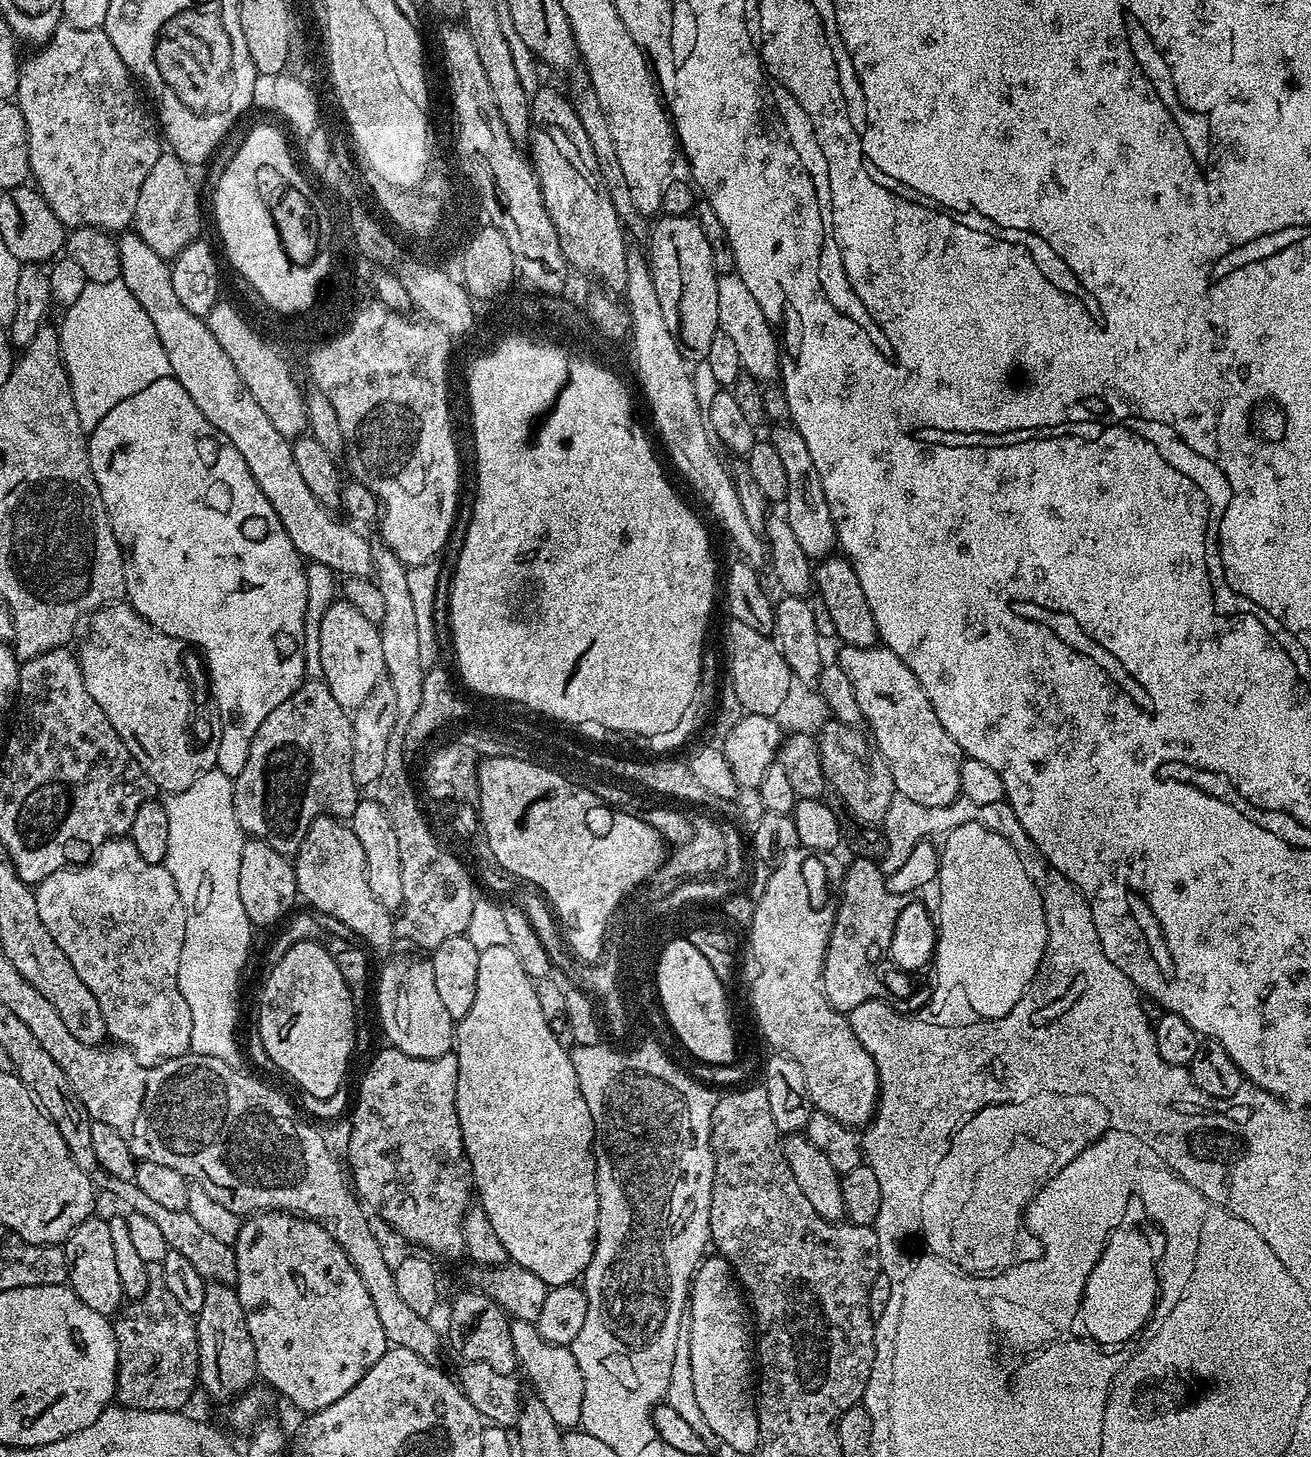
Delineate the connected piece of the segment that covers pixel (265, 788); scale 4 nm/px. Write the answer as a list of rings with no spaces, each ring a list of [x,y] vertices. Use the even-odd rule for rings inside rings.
[[[308,678],[282,706],[266,714],[266,722],[258,726],[250,742],[250,755],[242,774],[232,781],[234,812],[240,828],[249,837],[266,842],[278,850],[278,854],[295,857],[302,846],[310,826],[319,816],[350,818],[362,799],[361,789],[354,782],[352,773],[352,718],[334,702],[334,694],[320,678]]]

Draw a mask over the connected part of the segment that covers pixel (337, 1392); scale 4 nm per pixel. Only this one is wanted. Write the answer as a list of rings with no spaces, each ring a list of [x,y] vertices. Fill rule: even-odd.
[[[287,1211],[249,1215],[240,1225],[234,1247],[234,1289],[254,1342],[259,1379],[281,1392],[304,1414],[338,1402],[338,1398],[351,1390],[390,1347],[386,1334],[382,1334],[382,1322],[378,1322],[374,1301],[366,1286],[362,1286],[358,1270],[354,1270],[342,1246],[338,1246],[336,1239],[315,1220],[306,1220]]]

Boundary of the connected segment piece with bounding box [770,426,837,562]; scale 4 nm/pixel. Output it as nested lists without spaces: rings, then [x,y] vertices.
[[[776,426],[771,429],[770,442],[778,455],[782,466],[786,466],[786,519],[790,529],[794,530],[795,540],[802,546],[812,562],[820,562],[833,555],[837,547],[836,527],[830,514],[830,502],[826,502],[826,490],[822,490],[822,478],[818,478],[818,470],[814,466],[814,458],[806,447],[802,434],[791,426]]]

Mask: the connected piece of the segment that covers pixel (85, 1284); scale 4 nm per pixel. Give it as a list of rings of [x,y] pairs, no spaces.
[[[99,1214],[89,1216],[72,1231],[71,1244],[74,1255],[68,1265],[68,1287],[74,1290],[74,1294],[78,1294],[78,1298],[82,1298],[82,1302],[86,1302],[86,1306],[90,1306],[90,1310],[98,1310],[98,1314],[109,1318],[115,1317],[126,1297],[114,1263],[114,1241],[110,1238],[108,1220]]]

